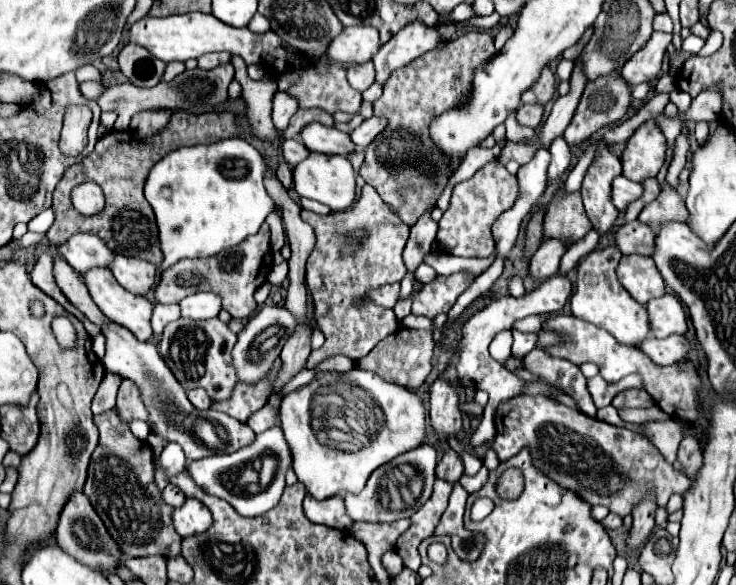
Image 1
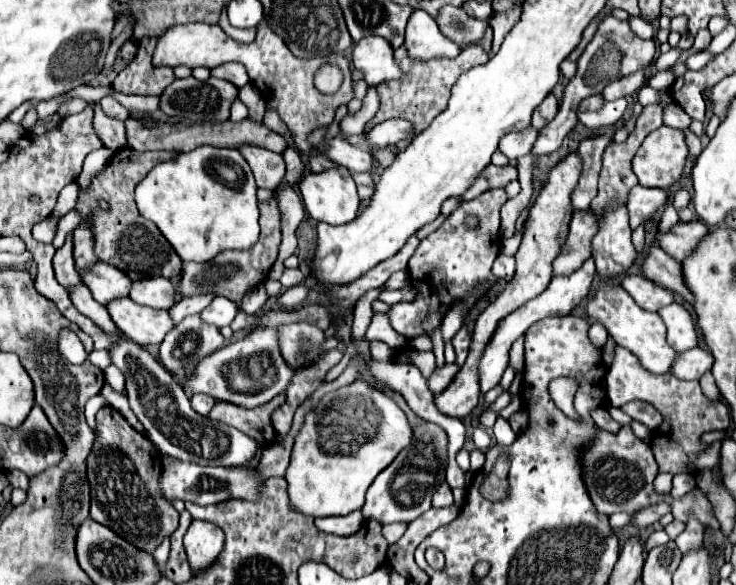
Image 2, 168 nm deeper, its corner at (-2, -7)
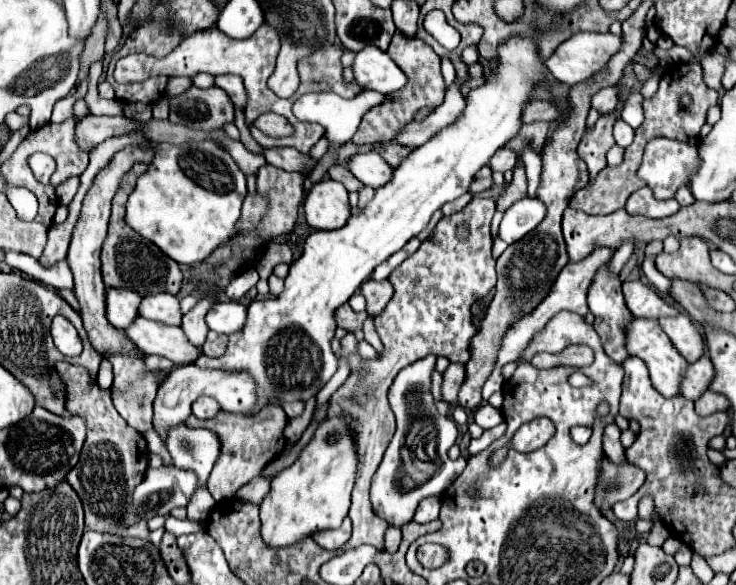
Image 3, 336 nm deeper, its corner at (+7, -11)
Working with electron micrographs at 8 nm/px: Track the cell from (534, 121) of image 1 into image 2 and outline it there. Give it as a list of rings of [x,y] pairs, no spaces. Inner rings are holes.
[[[527,127],[525,131],[515,131],[513,135],[505,135],[499,143],[499,151],[507,159],[517,159],[521,155],[527,155],[537,139],[539,131],[535,127]]]

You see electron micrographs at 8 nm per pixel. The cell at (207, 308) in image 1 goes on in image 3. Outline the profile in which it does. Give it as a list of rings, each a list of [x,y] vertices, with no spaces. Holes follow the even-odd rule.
[[[218,301],[206,315],[206,323],[212,331],[230,335],[244,327],[246,307],[238,301]]]

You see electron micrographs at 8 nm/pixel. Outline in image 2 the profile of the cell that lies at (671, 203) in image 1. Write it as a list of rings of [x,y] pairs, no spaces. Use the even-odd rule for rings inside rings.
[[[689,221],[689,223],[675,223],[667,233],[655,233],[655,241],[659,247],[669,253],[675,261],[683,261],[697,245],[697,241],[707,235],[707,225],[701,221]]]

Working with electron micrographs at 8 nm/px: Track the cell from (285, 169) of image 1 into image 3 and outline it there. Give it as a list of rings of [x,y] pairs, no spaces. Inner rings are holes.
[[[272,245],[272,247],[266,249],[264,257],[256,265],[256,271],[258,271],[260,279],[268,279],[272,275],[272,269],[278,263],[286,263],[286,265],[292,263],[292,251],[290,251],[288,245]]]

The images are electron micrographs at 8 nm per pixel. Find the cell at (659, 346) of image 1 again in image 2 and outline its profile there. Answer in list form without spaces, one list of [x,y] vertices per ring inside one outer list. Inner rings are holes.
[[[695,347],[691,351],[683,351],[677,355],[671,373],[685,381],[697,381],[705,371],[711,369],[711,365],[713,365],[713,355],[709,351]]]

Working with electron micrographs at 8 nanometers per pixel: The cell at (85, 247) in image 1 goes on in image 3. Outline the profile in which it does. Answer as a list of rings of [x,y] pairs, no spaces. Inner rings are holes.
[[[108,289],[106,291],[106,315],[108,321],[116,329],[128,329],[132,325],[132,319],[138,319],[138,307],[140,307],[140,295],[136,291],[128,289]]]

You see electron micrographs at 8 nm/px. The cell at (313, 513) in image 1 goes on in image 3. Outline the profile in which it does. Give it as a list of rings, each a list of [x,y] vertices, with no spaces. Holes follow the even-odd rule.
[[[347,516],[338,529],[318,531],[318,533],[314,533],[314,535],[312,535],[312,539],[314,539],[320,547],[324,547],[324,549],[328,549],[328,551],[336,551],[336,549],[340,549],[340,547],[350,539],[351,532],[352,521]]]

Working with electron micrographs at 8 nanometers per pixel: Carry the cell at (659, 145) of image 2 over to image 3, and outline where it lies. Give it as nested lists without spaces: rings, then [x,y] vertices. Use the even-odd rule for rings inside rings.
[[[652,139],[652,143],[646,145],[644,149],[644,159],[638,169],[638,177],[646,181],[646,185],[654,191],[656,199],[674,199],[676,191],[682,185],[690,183],[690,175],[696,169],[696,163],[700,163],[696,145],[688,143],[678,143],[672,139]]]

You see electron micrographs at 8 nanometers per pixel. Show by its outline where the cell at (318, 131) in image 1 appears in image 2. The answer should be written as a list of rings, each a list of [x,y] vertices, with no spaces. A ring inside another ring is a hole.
[[[341,137],[329,139],[327,149],[325,149],[323,155],[329,157],[333,163],[339,163],[339,165],[347,167],[351,173],[371,171],[371,165],[373,165],[373,155],[369,151],[357,149]]]

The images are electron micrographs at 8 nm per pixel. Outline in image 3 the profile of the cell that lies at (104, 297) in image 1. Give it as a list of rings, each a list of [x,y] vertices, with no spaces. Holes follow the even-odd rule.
[[[140,317],[126,329],[126,335],[142,353],[166,357],[174,365],[188,365],[200,357],[200,349],[186,339],[180,327]]]

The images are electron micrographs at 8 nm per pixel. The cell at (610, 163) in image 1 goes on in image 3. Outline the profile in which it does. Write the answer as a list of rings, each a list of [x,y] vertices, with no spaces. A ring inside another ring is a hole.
[[[602,267],[588,291],[588,307],[592,311],[592,315],[596,317],[594,321],[594,329],[598,331],[600,339],[602,339],[602,345],[604,345],[604,351],[610,359],[614,359],[616,363],[622,363],[628,355],[626,347],[624,347],[624,339],[626,339],[626,329],[628,325],[632,323],[634,315],[630,315],[626,303],[624,303],[624,295],[622,295],[622,289],[620,289],[620,279],[618,277],[612,277],[608,267]]]

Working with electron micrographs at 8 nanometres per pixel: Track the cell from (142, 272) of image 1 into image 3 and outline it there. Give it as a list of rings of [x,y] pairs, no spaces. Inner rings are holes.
[[[156,293],[152,297],[144,297],[140,305],[140,315],[152,321],[160,321],[164,325],[172,325],[172,327],[180,327],[182,323],[180,303],[170,293]]]

